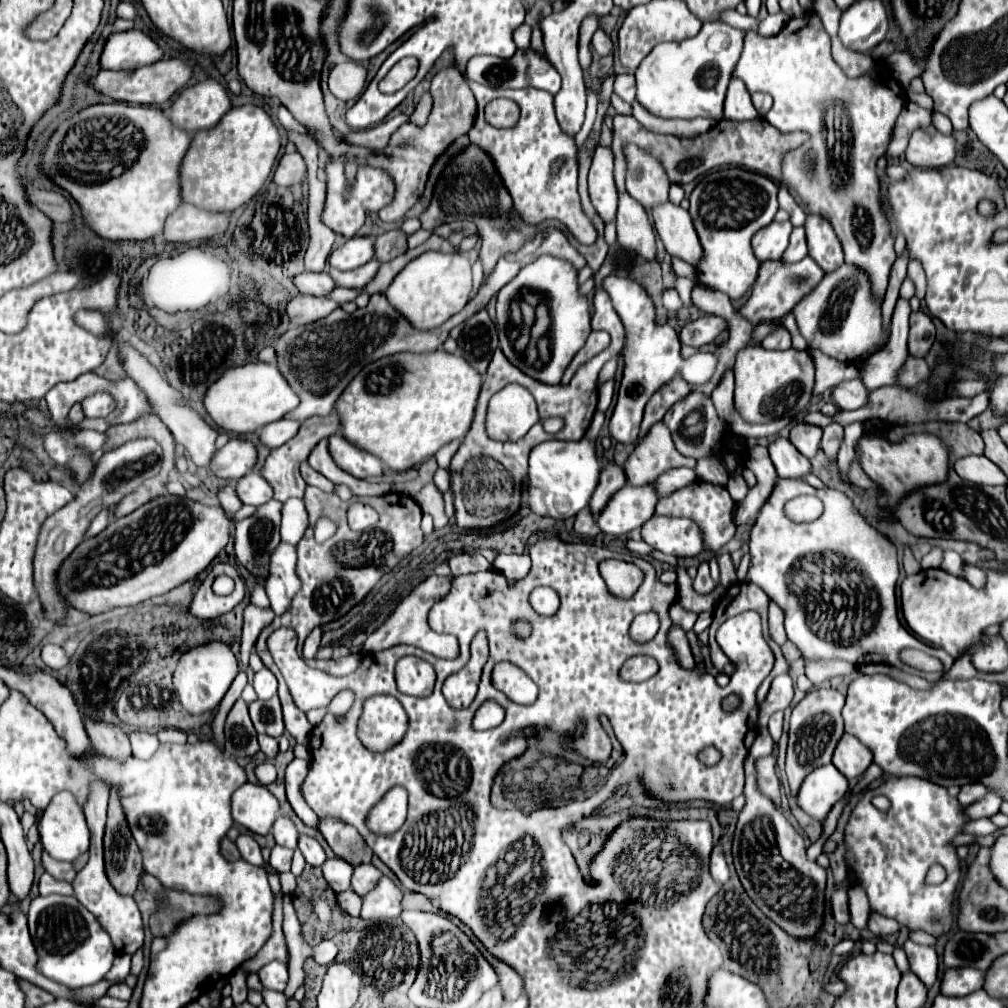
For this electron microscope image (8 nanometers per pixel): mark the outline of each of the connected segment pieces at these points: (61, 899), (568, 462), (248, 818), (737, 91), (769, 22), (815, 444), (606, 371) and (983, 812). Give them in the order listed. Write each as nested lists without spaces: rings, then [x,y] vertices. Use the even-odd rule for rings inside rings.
[[[52,894],[46,898],[34,898],[28,912],[28,926],[32,942],[40,956],[38,970],[46,978],[66,984],[68,988],[84,988],[104,980],[104,976],[112,968],[116,950],[110,936],[98,924],[96,916],[88,912],[74,896]]]
[[[596,414],[596,420],[592,422],[592,428],[580,442],[562,442],[562,440],[550,440],[538,444],[530,452],[530,476],[528,476],[528,492],[530,492],[530,508],[534,514],[550,516],[556,520],[564,520],[570,516],[576,516],[580,510],[584,510],[598,486],[602,466],[596,456],[596,436],[602,428],[604,418]]]
[[[242,784],[232,794],[232,816],[254,834],[268,834],[280,814],[276,796],[262,784]]]
[[[732,80],[728,86],[726,102],[724,102],[724,116],[728,120],[754,120],[760,114],[756,112],[750,92],[746,92],[746,86],[740,84],[740,80]]]
[[[778,12],[778,14],[774,14],[774,16],[768,16],[764,22],[760,22],[758,32],[760,32],[762,36],[778,34],[778,32],[786,26],[786,22],[788,22],[788,20],[790,20],[790,18],[788,18],[788,14],[786,14],[786,12]]]
[[[796,424],[790,430],[790,442],[798,448],[800,454],[806,458],[814,458],[816,452],[820,450],[820,440],[822,440],[822,428],[818,426],[808,426],[808,424]]]
[[[622,352],[616,356],[616,358],[612,358],[604,368],[602,368],[602,372],[600,372],[600,384],[602,382],[606,382],[606,380],[610,380],[614,374],[616,374],[616,366],[618,366],[618,360],[622,358]]]
[[[988,792],[988,796],[978,800],[978,804],[970,804],[970,808],[966,808],[966,814],[972,820],[992,818],[1000,810],[1000,804],[1002,804],[1002,798],[998,794],[994,794],[994,792]]]

